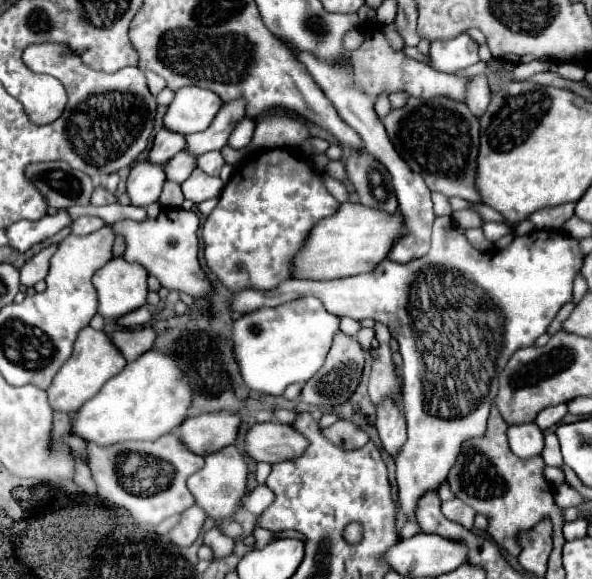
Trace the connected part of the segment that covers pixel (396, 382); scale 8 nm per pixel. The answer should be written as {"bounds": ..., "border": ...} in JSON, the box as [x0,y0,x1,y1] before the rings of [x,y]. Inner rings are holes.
{"bounds":[368,322,402,404],"border":[[[376,322],[374,330],[376,330],[376,340],[380,342],[380,348],[378,348],[378,358],[372,364],[368,394],[370,394],[370,400],[376,404],[386,394],[398,396],[400,386],[402,386],[402,380],[396,374],[394,364],[392,364],[392,358],[390,358],[390,348],[388,348],[390,330],[382,322]]]}

